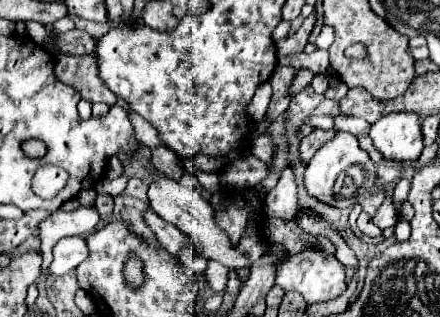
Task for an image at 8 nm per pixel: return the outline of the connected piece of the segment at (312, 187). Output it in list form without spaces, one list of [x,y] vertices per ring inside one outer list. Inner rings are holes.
[[[336,132],[336,136],[334,136],[332,140],[328,140],[328,142],[314,154],[314,158],[308,162],[308,168],[306,168],[306,174],[304,174],[304,182],[306,182],[308,194],[310,194],[310,196],[316,196],[318,200],[322,200],[322,202],[326,202],[326,204],[330,204],[330,206],[336,206],[336,208],[352,208],[362,196],[366,196],[368,192],[372,192],[372,188],[378,184],[376,178],[378,178],[378,176],[376,176],[376,164],[370,160],[370,156],[366,156],[366,150],[362,150],[362,148],[358,146],[358,138],[356,138],[354,134],[350,134],[350,132]],[[350,164],[360,164],[360,166],[366,170],[366,174],[364,174],[364,182],[362,182],[362,186],[356,190],[356,194],[352,194],[352,196],[346,198],[346,196],[340,196],[340,194],[334,192],[334,184],[336,184],[338,176],[340,176],[342,172],[346,172],[346,168],[348,168]]]

